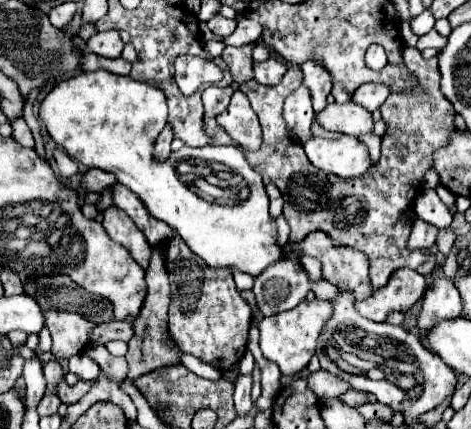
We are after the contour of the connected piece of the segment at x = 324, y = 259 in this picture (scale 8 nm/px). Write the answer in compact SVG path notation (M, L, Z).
M313 232L311 236L307 236L299 246L295 248L285 248L287 250L287 258L295 260L297 262L297 256L299 252L303 254L309 254L309 256L315 256L321 266L323 266L323 278L331 284L335 284L337 288L343 286L347 288L357 300L365 300L371 296L371 282L369 282L369 262L367 262L367 256L351 246L337 246L333 244L333 240L325 234L325 232Z

